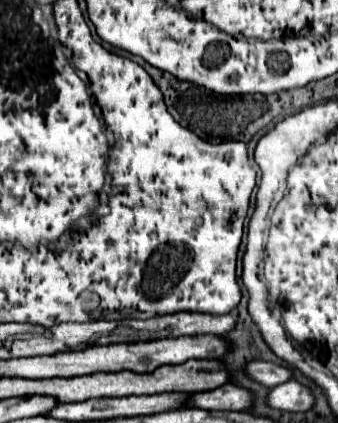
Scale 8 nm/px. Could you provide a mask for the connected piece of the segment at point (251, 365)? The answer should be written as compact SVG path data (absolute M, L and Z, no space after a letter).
M252 360L244 366L244 372L250 380L262 384L262 386L278 386L286 380L292 378L292 372L288 368L282 368L282 366L276 366L272 362L264 362L264 360Z

